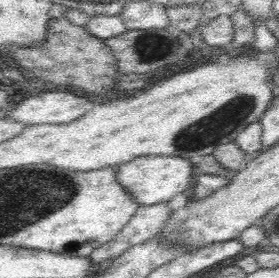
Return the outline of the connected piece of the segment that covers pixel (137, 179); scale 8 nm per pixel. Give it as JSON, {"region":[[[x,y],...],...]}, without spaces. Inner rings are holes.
{"region":[[[153,155],[137,157],[117,168],[117,182],[139,205],[157,205],[171,201],[177,193],[183,193],[191,187],[193,167],[189,160],[181,157]]]}

